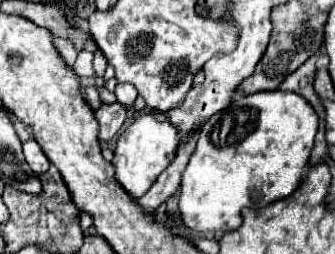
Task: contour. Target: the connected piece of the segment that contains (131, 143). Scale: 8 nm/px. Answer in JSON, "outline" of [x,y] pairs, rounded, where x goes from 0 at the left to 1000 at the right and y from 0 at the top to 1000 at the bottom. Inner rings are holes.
{"outline":[[[448,441],[412,457],[352,543],[346,591],[340,591],[340,669],[346,669],[346,709],[388,756],[400,780],[418,780],[448,748],[460,709],[496,669],[496,654],[519,630],[525,583],[537,559],[531,504],[501,472],[496,449],[484,441]]]}

